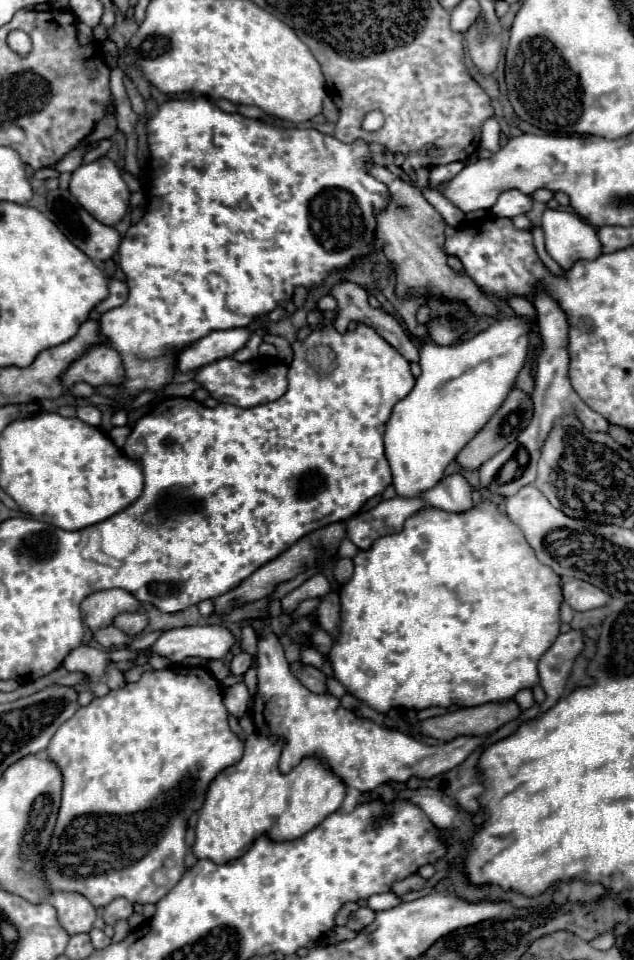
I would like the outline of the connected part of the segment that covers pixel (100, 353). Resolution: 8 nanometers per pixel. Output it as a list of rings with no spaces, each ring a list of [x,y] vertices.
[[[103,344],[93,346],[85,356],[69,366],[69,370],[61,376],[61,382],[71,388],[75,382],[89,382],[91,386],[101,384],[119,384],[123,380],[123,364],[121,356]]]

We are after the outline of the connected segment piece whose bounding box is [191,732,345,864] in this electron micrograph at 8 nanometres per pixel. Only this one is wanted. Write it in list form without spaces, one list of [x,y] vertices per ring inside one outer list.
[[[249,734],[245,740],[245,754],[243,760],[235,766],[225,768],[209,786],[205,804],[199,812],[197,828],[195,828],[195,844],[193,854],[197,858],[209,858],[217,864],[227,864],[229,860],[241,858],[249,846],[259,838],[261,834],[269,834],[269,838],[285,842],[293,838],[301,838],[307,834],[313,826],[317,826],[325,816],[331,812],[337,812],[341,808],[341,802],[345,798],[345,784],[343,780],[317,756],[305,756],[291,772],[281,774],[279,772],[279,756],[283,750],[283,740],[277,736],[261,736],[261,734]]]

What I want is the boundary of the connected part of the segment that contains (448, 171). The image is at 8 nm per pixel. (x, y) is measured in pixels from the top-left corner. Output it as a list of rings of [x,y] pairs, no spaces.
[[[449,162],[449,164],[439,164],[439,166],[433,166],[433,168],[431,168],[429,182],[431,182],[433,186],[443,184],[443,182],[447,182],[449,178],[453,178],[453,174],[461,172],[461,168],[463,168],[463,166],[465,166],[463,162]]]

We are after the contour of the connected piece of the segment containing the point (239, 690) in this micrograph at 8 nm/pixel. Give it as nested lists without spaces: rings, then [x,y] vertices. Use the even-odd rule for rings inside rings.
[[[233,684],[225,690],[225,706],[237,720],[249,714],[249,690],[245,684]]]

